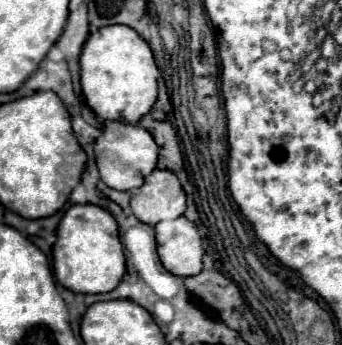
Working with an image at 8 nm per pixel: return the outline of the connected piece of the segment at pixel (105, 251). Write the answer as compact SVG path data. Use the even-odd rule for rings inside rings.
M94 204L70 206L58 224L52 264L58 284L74 294L100 294L114 290L126 272L126 262L118 226L112 214Z

